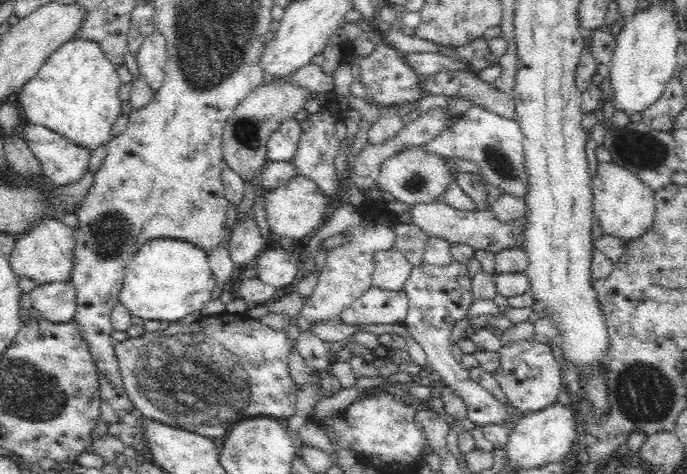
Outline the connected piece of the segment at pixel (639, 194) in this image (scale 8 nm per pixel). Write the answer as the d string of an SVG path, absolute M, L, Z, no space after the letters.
M598 161L596 176L591 178L593 190L593 214L603 234L620 236L625 241L642 236L655 217L655 192L630 170L612 161Z

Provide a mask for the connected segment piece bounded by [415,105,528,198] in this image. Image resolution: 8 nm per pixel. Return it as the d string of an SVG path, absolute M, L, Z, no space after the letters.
M473 105L461 114L452 134L448 132L447 128L444 128L434 140L415 148L436 155L442 154L446 157L457 156L466 160L474 160L476 164L482 167L481 171L488 182L502 188L506 194L526 198L526 194L528 194L528 174L524 165L523 138L524 135L515 118L504 118L490 109Z

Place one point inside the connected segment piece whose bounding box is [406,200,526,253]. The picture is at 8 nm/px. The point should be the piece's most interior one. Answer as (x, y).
(479, 229)

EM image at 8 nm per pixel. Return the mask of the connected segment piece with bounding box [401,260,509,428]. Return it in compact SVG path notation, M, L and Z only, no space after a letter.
M453 260L448 266L427 265L424 262L421 266L413 267L403 289L409 299L409 307L407 316L401 323L428 355L428 368L435 370L444 379L445 386L462 400L466 408L466 419L481 428L488 424L501 425L509 417L502 402L472 380L467 369L456 363L453 356L451 334L456 322L463 320L466 310L472 304L470 286L472 282L467 275L466 265L462 262Z

